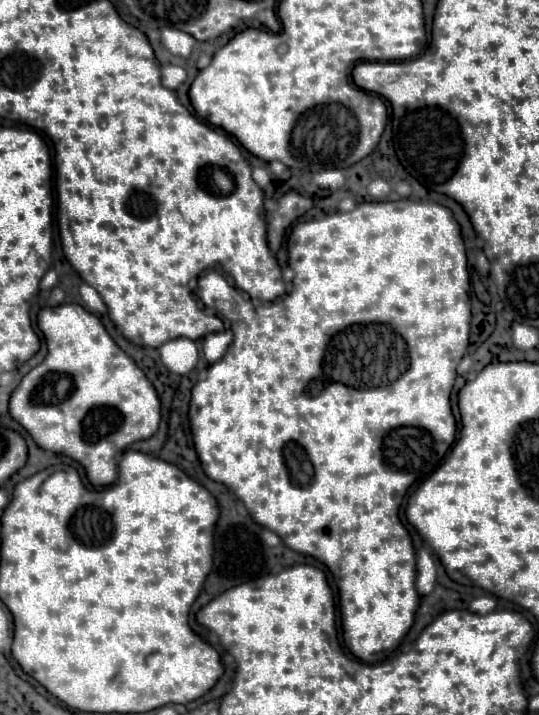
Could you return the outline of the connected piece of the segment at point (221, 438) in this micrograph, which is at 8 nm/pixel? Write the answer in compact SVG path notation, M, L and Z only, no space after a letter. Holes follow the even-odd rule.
M397 200L397 202L363 202L363 204L359 204L359 206L357 206L355 210L351 210L351 212L335 212L335 214L323 218L323 220L307 220L307 222L299 222L299 224L295 224L293 230L291 230L291 236L289 236L289 242L287 242L287 250L289 250L289 266L293 268L295 278L293 278L293 290L285 296L283 302L263 304L263 306L259 306L259 308L249 310L249 302L243 300L243 292L237 292L237 288L233 288L233 286L227 282L225 275L222 273L211 270L199 278L199 292L197 292L197 296L203 300L203 304L205 304L207 308L209 308L209 304L213 304L215 310L217 310L219 314L223 314L227 320L231 320L231 330L233 330L235 338L233 338L233 342L231 342L227 354L225 354L219 362L215 362L213 366L209 366L209 374L207 374L207 378L205 378L203 382L197 382L197 384L193 386L193 396L191 396L191 406L189 406L189 420L191 420L193 442L195 442L195 450L197 450L197 454L199 454L199 460L201 460L201 464L203 464L205 474L207 474L211 480L221 482L221 484L225 484L227 488L231 488L231 490L235 492L235 496L237 496L237 498L247 506L249 514L255 518L257 524L261 524L261 526L273 530L275 534L279 534L279 536L283 538L283 542L285 542L291 550L295 550L295 552L303 552L303 554L309 554L309 556L313 556L313 558L321 560L321 562L331 570L331 574L333 574L333 578L335 578L335 584L337 584L337 588L339 588L339 606L341 606L341 622L343 622L343 640L345 640L347 648L349 648L349 650L351 650L359 660L363 660L363 662L367 662L367 664L375 664L375 662L385 660L387 654L391 654L391 652L397 648L397 644L401 642L401 638L403 638L403 636L409 632L409 628L413 626L415 612L417 612L417 606L419 606L419 592L417 592L417 588L415 588L415 578L417 578L417 558L415 558L415 550L413 550L413 540L411 540L407 528L403 526L403 522L401 522L401 518L399 518L399 508L401 508L401 504L403 504L403 498L405 498L407 490L409 490L415 482L419 482L419 480L423 480L425 476L433 474L435 468L445 460L445 456L447 456L451 444L455 442L457 424L455 424L455 418L453 418L453 412L451 412L451 390L453 390L455 376L457 376L455 368L457 368L457 364L461 362L461 358L463 358L463 354L467 352L467 346L469 346L469 324L471 324L469 272L467 272L465 244L463 244L463 238L461 238L461 226L457 224L457 220L453 218L453 212L451 212L449 208L445 208L445 206L441 206L441 204L435 204L435 202ZM327 522L333 526L333 530L329 532L331 538L327 538L325 532L323 532ZM347 532L357 534L357 536L355 536L355 540L357 540L355 544L345 546L345 544L339 542L341 534L347 534Z

